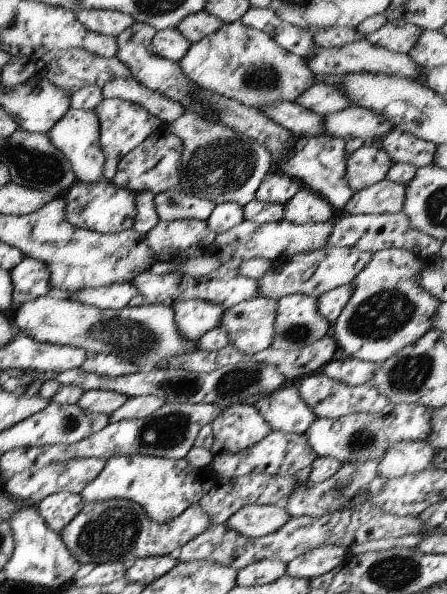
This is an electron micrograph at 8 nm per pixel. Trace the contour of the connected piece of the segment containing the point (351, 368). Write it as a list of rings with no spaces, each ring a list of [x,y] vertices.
[[[344,358],[344,360],[330,360],[322,366],[320,372],[325,377],[331,378],[346,386],[360,386],[370,382],[377,363],[356,360],[356,358]]]

